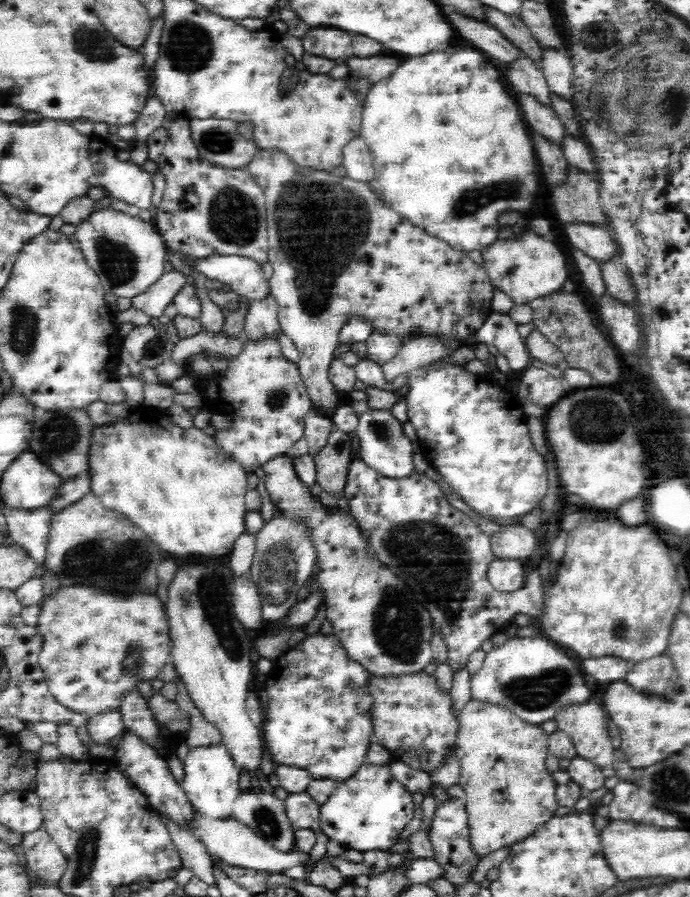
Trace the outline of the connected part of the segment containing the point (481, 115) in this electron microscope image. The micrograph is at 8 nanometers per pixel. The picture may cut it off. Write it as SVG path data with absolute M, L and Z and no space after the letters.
M466 44L466 48L460 48L456 52L432 52L424 54L420 58L408 58L404 64L396 67L396 72L386 78L375 82L366 96L361 114L360 136L366 141L373 158L375 178L380 184L377 191L378 197L382 199L386 206L407 218L414 226L419 226L424 232L441 241L448 243L454 250L460 253L472 252L471 250L484 250L496 239L499 230L499 215L506 211L526 212L534 200L534 192L538 190L538 158L535 155L535 145L531 139L531 130L523 119L522 110L519 103L514 100L510 90L506 88L504 82L492 80L486 74L488 60L483 51Z

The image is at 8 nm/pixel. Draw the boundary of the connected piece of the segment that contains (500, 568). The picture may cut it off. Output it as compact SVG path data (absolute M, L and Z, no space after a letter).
M494 559L487 568L487 579L495 591L510 593L525 585L524 566L518 559Z

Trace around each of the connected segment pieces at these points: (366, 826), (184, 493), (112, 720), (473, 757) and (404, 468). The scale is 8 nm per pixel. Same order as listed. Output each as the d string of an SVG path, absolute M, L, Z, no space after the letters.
M365 762L356 774L340 782L328 800L319 806L320 830L330 839L361 853L386 851L398 842L400 833L412 820L415 804L410 794L390 774L389 765Z
M146 406L138 407L122 421L95 427L91 436L86 474L90 476L90 491L104 508L128 516L166 556L176 561L222 559L230 554L238 536L244 534L248 473L222 451L214 437L197 427L184 429L170 421L165 410Z
M108 710L108 712L94 714L88 719L85 727L90 734L90 741L94 744L94 750L106 745L125 730L122 713L118 710Z
M475 698L468 700L468 704L456 715L456 721L458 721L458 734L456 734L456 751L454 753L457 755L461 764L460 786L462 786L465 791L464 801L466 812L468 813L468 840L470 841L470 845L472 845L472 852L476 853L476 857L484 858L503 846L511 847L515 845L516 842L523 841L524 838L534 833L539 826L542 826L554 816L554 812L556 808L558 808L555 797L555 788L558 784L544 766L546 756L548 756L548 734L546 734L539 725L524 722L524 719L518 718L516 714L511 710L506 710L503 706L498 706L490 702L480 702Z
M390 407L384 409L370 408L359 416L356 427L356 436L360 442L360 459L366 466L376 470L386 478L407 478L414 473L414 450L412 441L402 431L402 425L394 415Z

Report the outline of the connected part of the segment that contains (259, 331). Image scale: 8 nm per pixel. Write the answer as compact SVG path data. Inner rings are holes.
M270 292L266 294L264 300L250 301L245 314L244 336L251 338L252 342L256 342L256 338L264 338L265 335L281 336L278 309Z

